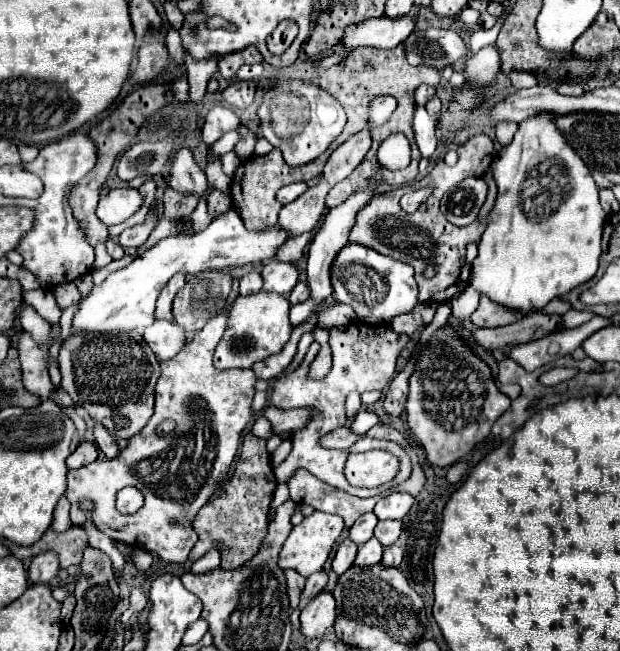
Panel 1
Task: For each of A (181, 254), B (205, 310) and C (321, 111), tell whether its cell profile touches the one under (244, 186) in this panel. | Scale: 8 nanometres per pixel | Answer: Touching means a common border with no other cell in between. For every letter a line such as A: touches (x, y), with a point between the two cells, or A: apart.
A: touches (247, 227)
B: apart
C: touches (307, 163)

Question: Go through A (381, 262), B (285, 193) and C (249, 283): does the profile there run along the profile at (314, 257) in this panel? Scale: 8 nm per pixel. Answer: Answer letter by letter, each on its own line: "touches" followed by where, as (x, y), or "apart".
A: touches (330, 268)
B: apart
C: apart

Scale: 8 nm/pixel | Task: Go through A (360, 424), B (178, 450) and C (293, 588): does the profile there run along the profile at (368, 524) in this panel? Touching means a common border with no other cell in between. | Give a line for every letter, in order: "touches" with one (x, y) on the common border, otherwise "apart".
A: apart
B: apart
C: apart

